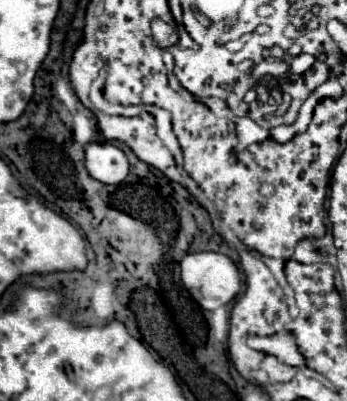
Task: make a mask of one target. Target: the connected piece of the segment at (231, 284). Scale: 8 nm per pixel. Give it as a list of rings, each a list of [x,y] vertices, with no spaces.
[[[192,252],[182,258],[182,282],[192,294],[192,298],[204,310],[216,310],[228,304],[240,290],[240,272],[238,266],[220,252]]]

